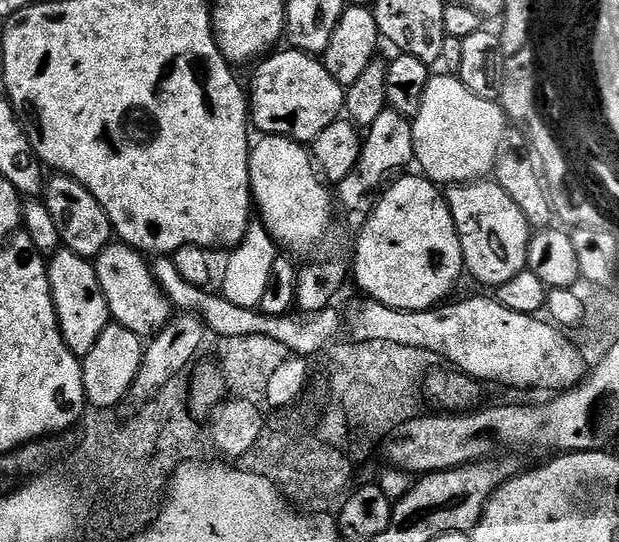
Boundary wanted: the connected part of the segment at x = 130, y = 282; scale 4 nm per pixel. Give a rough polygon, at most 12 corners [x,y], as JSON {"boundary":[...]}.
{"boundary":[[111,242],[92,263],[113,323],[153,337],[169,298],[138,249]]}

